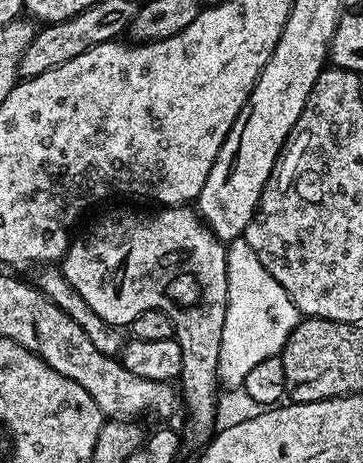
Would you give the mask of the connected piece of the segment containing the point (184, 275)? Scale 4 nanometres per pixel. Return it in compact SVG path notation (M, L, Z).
M189 205L164 206L155 211L155 214L137 214L134 210L126 210L123 214L110 214L100 219L87 232L86 239L75 237L71 241L60 269L68 284L88 300L88 308L116 327L125 327L136 320L136 316L149 310L159 310L168 315L174 325L174 337L184 352L180 379L180 402L184 410L186 406L184 438L187 443L205 444L215 433L214 417L218 414L220 340L224 332L228 292L226 246L198 217L197 209Z

